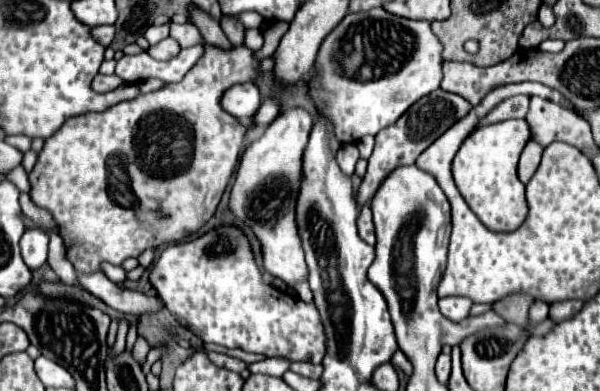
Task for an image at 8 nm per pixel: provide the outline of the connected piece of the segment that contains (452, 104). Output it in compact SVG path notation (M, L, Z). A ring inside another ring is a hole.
M434 91L422 99L418 99L394 125L382 129L382 133L376 135L376 147L372 157L368 159L368 173L362 179L362 185L358 189L358 203L360 207L364 203L368 203L372 199L372 193L376 193L376 189L382 183L382 177L386 177L386 173L390 173L392 169L400 167L400 165L410 165L416 161L416 157L430 147L444 131L448 131L456 121L460 121L462 117L466 117L466 113L470 113L472 105L454 93L448 91Z

